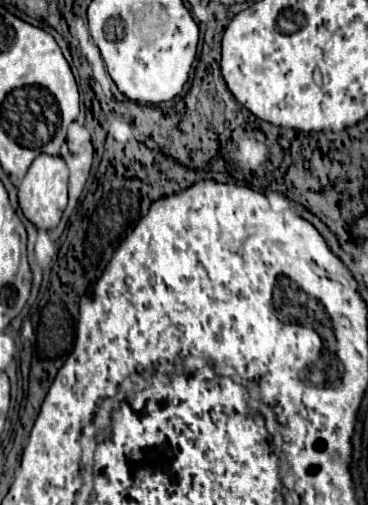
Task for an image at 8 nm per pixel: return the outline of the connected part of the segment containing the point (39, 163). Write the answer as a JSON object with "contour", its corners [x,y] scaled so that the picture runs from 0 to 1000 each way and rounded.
{"contour":[[[101,307],[101,315],[84,323],[73,347],[52,366],[52,410],[101,453],[139,457],[160,446],[171,414],[182,410],[182,354],[188,335],[166,311]]]}

